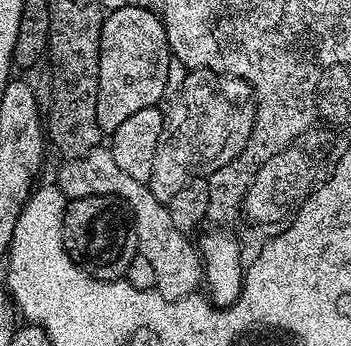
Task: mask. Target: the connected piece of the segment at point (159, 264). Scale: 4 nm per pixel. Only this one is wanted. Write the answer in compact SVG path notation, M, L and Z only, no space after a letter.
M107 147L95 148L77 160L64 160L61 163L60 177L54 183L68 200L77 200L87 196L110 196L123 202L132 218L132 226L136 230L136 247L139 255L150 261L154 269L155 291L165 300L181 300L193 295L196 288L202 284L201 254L188 240L189 237L182 230L174 226L170 219L167 203L154 198L152 189L142 180L130 178L114 162L111 151Z

